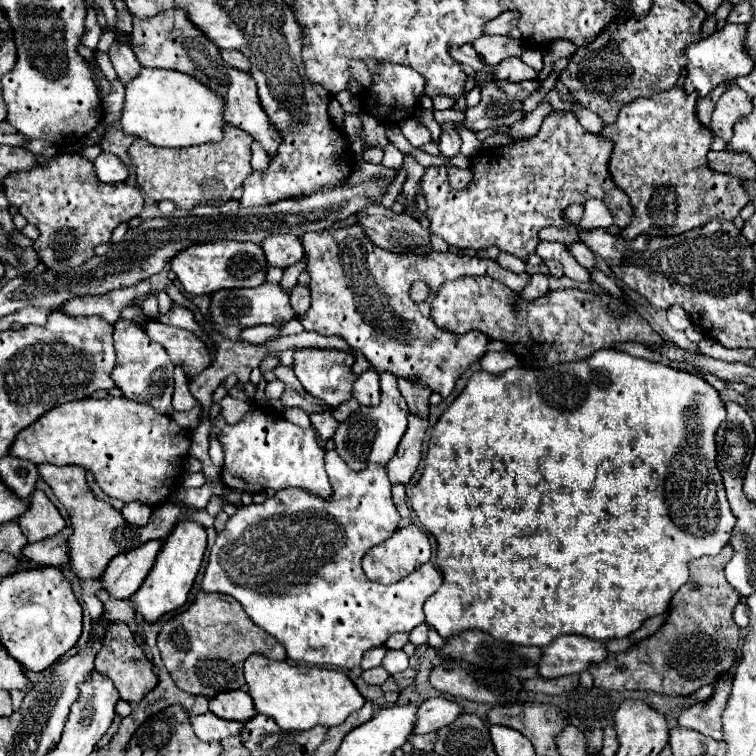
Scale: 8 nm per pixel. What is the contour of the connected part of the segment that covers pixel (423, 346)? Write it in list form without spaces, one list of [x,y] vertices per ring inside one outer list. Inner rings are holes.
[[[359,224],[303,234],[301,244],[305,250],[305,270],[311,276],[311,306],[301,320],[305,330],[321,336],[341,336],[353,350],[363,352],[377,372],[391,372],[397,378],[421,382],[443,398],[451,394],[457,378],[483,356],[491,340],[477,330],[453,334],[433,324],[431,302],[439,288],[447,280],[463,276],[491,276],[519,294],[531,280],[527,272],[515,274],[501,268],[495,260],[477,256],[461,258],[453,252],[435,252],[433,256],[423,256],[423,260],[399,256],[371,244]],[[415,280],[423,280],[429,286],[429,296],[423,304],[415,304],[409,298],[409,288]]]

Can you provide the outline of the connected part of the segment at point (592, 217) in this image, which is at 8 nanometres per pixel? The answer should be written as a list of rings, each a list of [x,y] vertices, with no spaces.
[[[587,200],[583,224],[603,224],[607,228],[615,224],[615,218],[607,212],[607,204],[603,204],[603,200]]]

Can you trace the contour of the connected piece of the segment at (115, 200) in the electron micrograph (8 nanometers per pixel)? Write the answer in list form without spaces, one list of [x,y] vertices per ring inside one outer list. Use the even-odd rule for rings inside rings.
[[[59,154],[49,158],[49,166],[35,166],[31,170],[13,172],[3,178],[5,196],[11,206],[17,206],[19,214],[39,230],[39,238],[33,242],[33,250],[39,260],[51,272],[63,272],[79,268],[91,256],[99,244],[107,244],[117,224],[129,222],[141,214],[143,198],[137,188],[119,184],[103,184],[97,180],[93,162],[81,154]]]

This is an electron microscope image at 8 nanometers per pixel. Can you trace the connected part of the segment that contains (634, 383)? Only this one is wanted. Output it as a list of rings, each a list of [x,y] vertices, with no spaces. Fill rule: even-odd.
[[[611,348],[599,350],[587,360],[551,368],[511,368],[503,374],[475,372],[465,390],[437,420],[429,440],[423,476],[411,494],[411,504],[421,526],[437,538],[437,564],[443,572],[443,586],[423,606],[425,622],[443,638],[479,628],[501,642],[543,648],[563,634],[583,634],[595,640],[623,638],[639,630],[647,618],[663,614],[673,594],[689,578],[687,562],[701,556],[715,556],[729,542],[735,524],[717,468],[715,432],[723,420],[725,402],[701,376],[645,358],[633,358]]]

